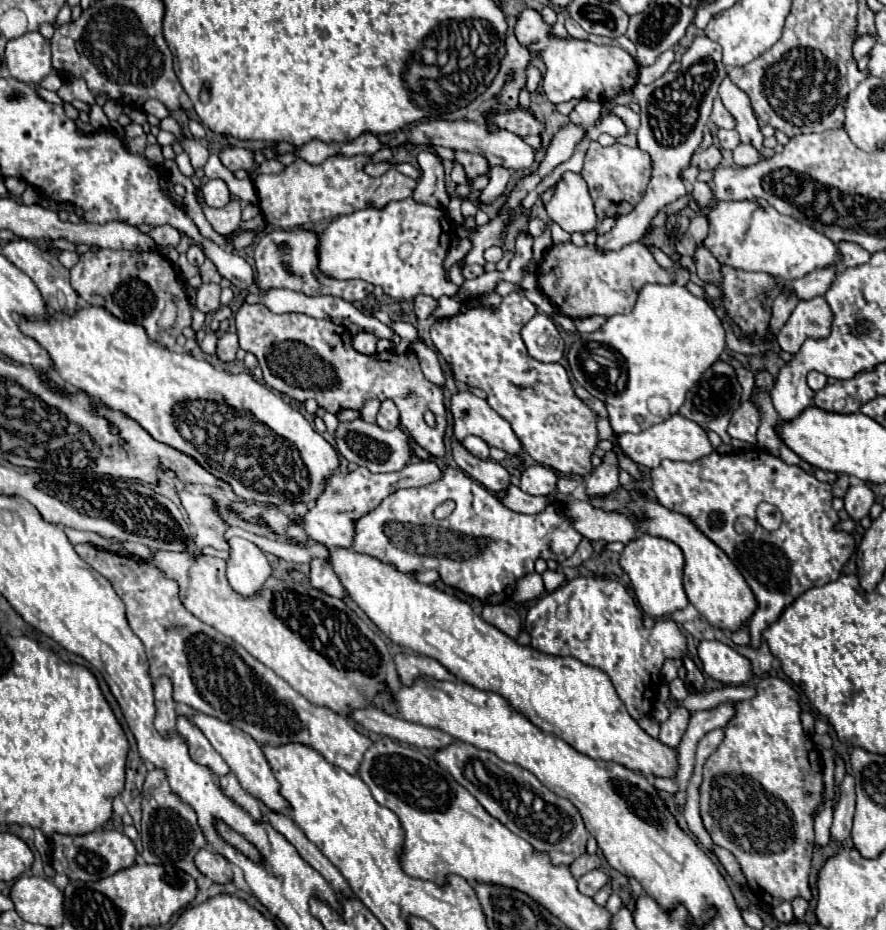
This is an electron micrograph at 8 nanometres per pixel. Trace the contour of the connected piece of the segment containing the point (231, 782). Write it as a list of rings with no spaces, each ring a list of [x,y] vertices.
[[[233,774],[221,776],[221,778],[219,778],[219,784],[221,784],[221,788],[225,790],[227,796],[231,796],[239,806],[247,808],[247,812],[251,812],[253,818],[259,818],[259,820],[261,820],[261,810],[259,810],[259,808],[261,808],[261,802],[259,802],[257,798],[249,796],[249,794],[241,788],[239,780],[237,780]]]

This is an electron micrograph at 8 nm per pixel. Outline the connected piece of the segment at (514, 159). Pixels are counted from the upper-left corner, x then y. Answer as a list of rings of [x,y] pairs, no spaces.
[[[435,120],[435,122],[421,122],[415,124],[411,128],[411,132],[403,132],[403,140],[415,142],[419,146],[425,144],[435,144],[435,146],[445,146],[451,148],[453,152],[463,150],[463,152],[481,152],[481,156],[487,158],[489,162],[489,170],[493,166],[505,166],[507,170],[525,170],[531,168],[535,164],[535,150],[517,134],[513,132],[505,132],[499,128],[489,128],[483,120],[455,120],[455,122],[443,122],[443,120]]]

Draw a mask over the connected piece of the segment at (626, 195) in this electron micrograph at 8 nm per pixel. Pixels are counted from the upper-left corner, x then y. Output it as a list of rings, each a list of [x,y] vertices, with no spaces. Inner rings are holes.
[[[589,142],[589,150],[585,154],[585,166],[581,170],[581,176],[587,182],[599,220],[605,216],[617,218],[621,214],[629,214],[639,204],[649,184],[651,158],[647,152],[641,152],[639,148],[629,148],[619,142],[609,148],[603,148],[599,142]]]

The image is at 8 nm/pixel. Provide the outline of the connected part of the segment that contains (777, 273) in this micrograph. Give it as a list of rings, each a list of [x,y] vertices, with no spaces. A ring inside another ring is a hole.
[[[749,200],[719,202],[707,218],[709,234],[703,246],[725,266],[747,272],[765,272],[783,280],[797,280],[815,268],[837,268],[841,264],[841,252],[835,242],[811,226],[779,214],[773,206],[761,208],[757,202]]]

